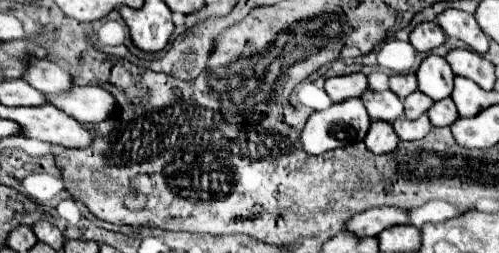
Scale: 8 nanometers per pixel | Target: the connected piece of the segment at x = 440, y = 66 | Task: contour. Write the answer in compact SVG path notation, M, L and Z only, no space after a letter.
M427 55L417 69L419 91L423 91L425 95L429 95L435 101L451 95L453 77L455 75L453 75L449 63L439 55Z

